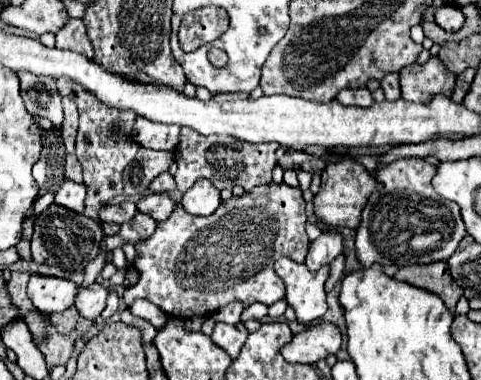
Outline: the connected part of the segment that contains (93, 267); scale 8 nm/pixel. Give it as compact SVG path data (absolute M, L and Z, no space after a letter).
M99 248L97 258L93 258L93 260L85 266L85 282L80 286L89 286L89 282L91 282L91 280L95 282L95 280L97 280L97 276L101 274L101 270L105 268L105 264L107 264L107 250Z

